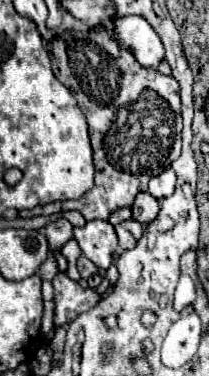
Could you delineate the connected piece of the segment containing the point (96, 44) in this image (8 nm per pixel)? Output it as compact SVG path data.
M93 27L87 31L65 31L51 41L51 59L55 77L71 91L77 105L87 117L91 147L95 157L95 187L75 201L51 203L47 207L36 206L31 210L18 212L22 218L31 218L44 213L57 213L77 209L87 221L109 219L119 207L131 207L139 191L147 191L151 177L159 175L177 159L181 153L181 101L179 83L171 75L161 75L155 69L141 67L131 51L121 51L105 27Z

